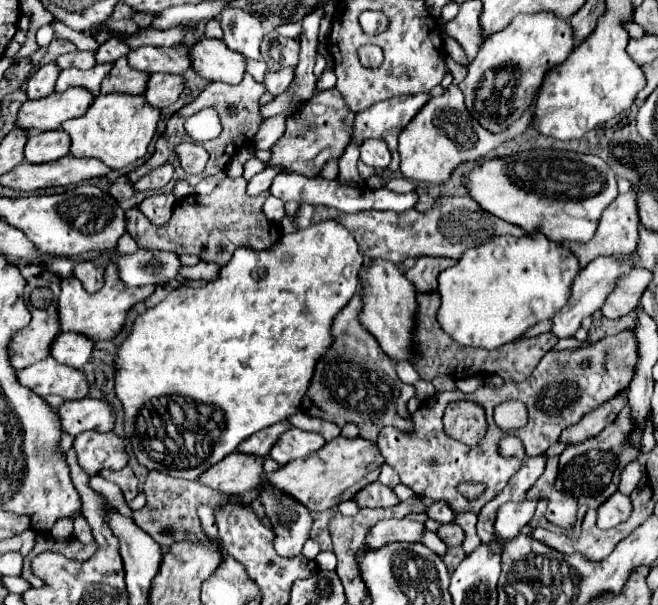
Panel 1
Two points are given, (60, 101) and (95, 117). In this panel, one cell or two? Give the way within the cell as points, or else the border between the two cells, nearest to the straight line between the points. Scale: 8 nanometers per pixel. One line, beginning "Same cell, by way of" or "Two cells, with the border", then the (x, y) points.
Two cells, with the border (61, 129), (62, 124), (66, 120), (84, 116), (84, 114), (88, 111), (88, 108), (90, 108), (90, 106), (92, 105), (93, 97)

